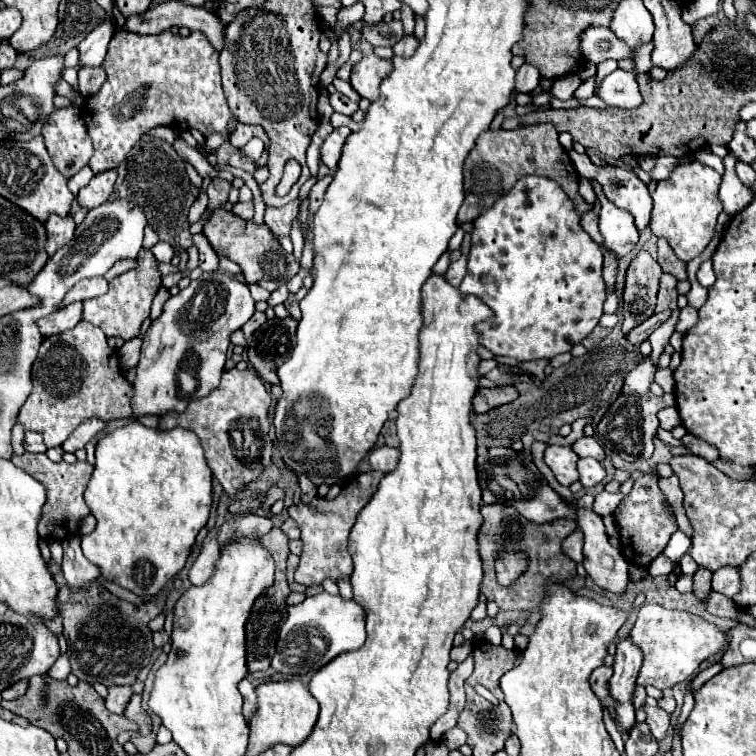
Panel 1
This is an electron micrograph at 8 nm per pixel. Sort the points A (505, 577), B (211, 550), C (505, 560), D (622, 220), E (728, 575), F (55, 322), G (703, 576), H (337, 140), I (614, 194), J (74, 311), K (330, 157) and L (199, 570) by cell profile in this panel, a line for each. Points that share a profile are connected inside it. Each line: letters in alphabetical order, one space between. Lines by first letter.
A C
B L
D
E
F J
G
H K
I

